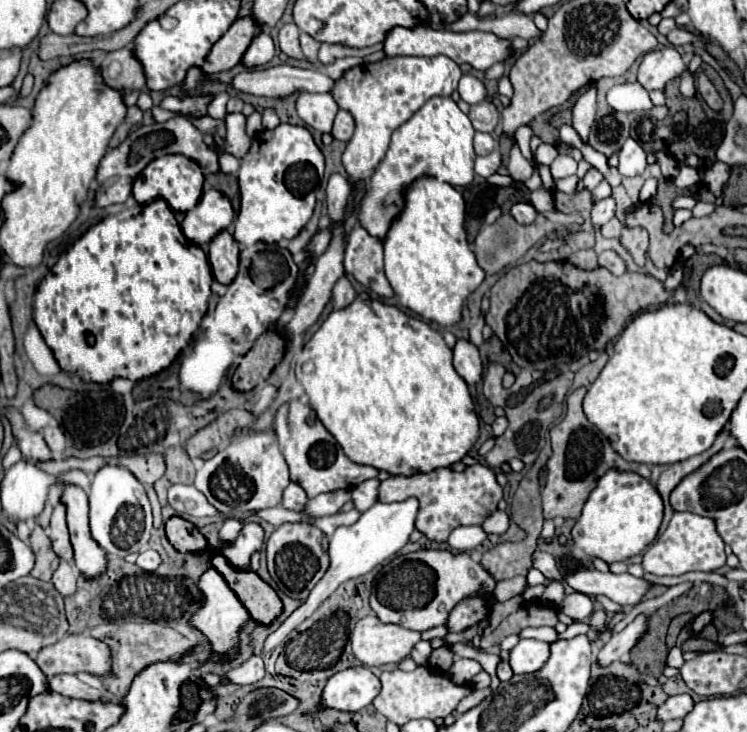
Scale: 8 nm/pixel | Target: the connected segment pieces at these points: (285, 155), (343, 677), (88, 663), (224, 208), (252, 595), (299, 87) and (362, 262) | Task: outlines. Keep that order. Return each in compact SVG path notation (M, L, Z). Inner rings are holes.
M280 123L276 129L256 135L238 171L240 211L236 217L234 239L242 245L294 239L312 217L316 187L322 177L324 157L308 129Z
M350 667L328 679L318 709L334 707L336 711L360 711L372 703L378 691L380 681L370 669Z
M66 635L58 643L44 647L36 665L46 677L58 673L92 673L104 675L110 671L110 649L94 637Z
M210 189L202 195L200 203L184 215L182 233L196 245L210 243L214 235L224 231L234 219L234 209L222 193Z
M214 555L210 563L222 573L230 589L260 625L272 625L282 613L282 601L276 591L264 583L254 571L236 571L222 555Z
M278 65L268 69L252 69L234 77L234 87L244 93L264 97L286 97L294 91L326 93L334 81L316 69L296 69L290 65Z
M356 225L348 237L344 269L378 295L392 297L392 287L382 269L382 241L374 239L374 235L360 225Z

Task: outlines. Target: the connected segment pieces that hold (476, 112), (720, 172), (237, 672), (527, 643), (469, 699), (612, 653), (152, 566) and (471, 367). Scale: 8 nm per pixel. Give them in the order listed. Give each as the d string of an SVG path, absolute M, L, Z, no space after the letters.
M482 101L482 103L470 107L468 117L470 117L470 121L472 121L476 131L492 133L494 127L498 125L500 113L498 113L498 109L496 109L496 105L492 101Z
M716 161L704 175L704 183L708 185L708 189L714 193L714 195L720 195L726 181L728 181L728 175L730 175L730 167L722 161Z
M254 655L250 657L246 663L242 663L240 667L232 669L226 679L230 679L232 683L238 683L238 685L248 685L248 683L256 683L264 677L264 661L260 655Z
M520 639L516 647L510 651L508 663L516 675L534 673L546 663L548 655L550 655L548 643L536 639Z
M474 689L470 695L466 695L460 703L458 703L458 707L456 707L456 711L462 715L462 713L466 713L468 709L472 709L472 707L476 707L484 697L488 697L492 691L490 689Z
M636 617L634 623L630 623L624 631L614 633L612 639L598 651L596 663L600 667L608 667L610 663L624 659L636 645L636 641L644 635L644 631L646 631L646 617Z
M144 549L136 561L136 565L142 569L142 571L156 571L158 565L162 563L160 555L154 551L154 549Z
M458 339L454 347L454 369L468 385L474 385L482 379L482 359L478 349L466 339Z

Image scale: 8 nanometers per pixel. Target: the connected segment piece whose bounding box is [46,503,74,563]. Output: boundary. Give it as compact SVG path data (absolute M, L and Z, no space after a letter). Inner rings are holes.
M58 503L58 505L54 507L52 521L50 521L50 527L46 529L46 533L48 533L50 541L52 541L54 553L56 553L60 559L72 563L72 561L74 561L74 559L72 559L74 553L72 553L72 543L70 543L68 527L66 527L66 509L64 509L62 503Z

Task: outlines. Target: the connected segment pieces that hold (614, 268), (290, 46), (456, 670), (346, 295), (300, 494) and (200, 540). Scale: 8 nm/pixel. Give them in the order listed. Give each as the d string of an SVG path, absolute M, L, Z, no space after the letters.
M604 251L598 255L598 265L600 267L606 267L612 275L622 275L626 269L624 269L624 261L612 253L612 251Z
M294 23L284 25L284 27L280 29L280 35L278 35L280 49L282 49L282 53L286 53L286 55L292 57L292 59L308 61L308 59L302 55L302 49L300 49L300 43L298 43L298 35L300 35L300 29L298 29Z
M456 657L452 667L448 669L448 675L450 675L450 681L452 683L458 683L458 685L468 685L472 681L474 675L478 675L482 671L480 663L474 661L474 659L460 659Z
M342 275L342 279L338 279L338 283L334 285L332 297L334 297L332 301L334 301L334 307L336 307L336 309L342 309L342 307L346 307L346 305L350 305L350 303L354 301L356 291L354 291L354 287L352 287L352 283L348 281L346 275Z
M290 483L284 491L284 497L282 497L282 505L286 509L292 509L292 511L302 511L304 503L308 501L304 489L298 485L298 483Z
M176 515L166 521L166 537L182 553L200 553L206 547L206 539L200 531L190 521Z

